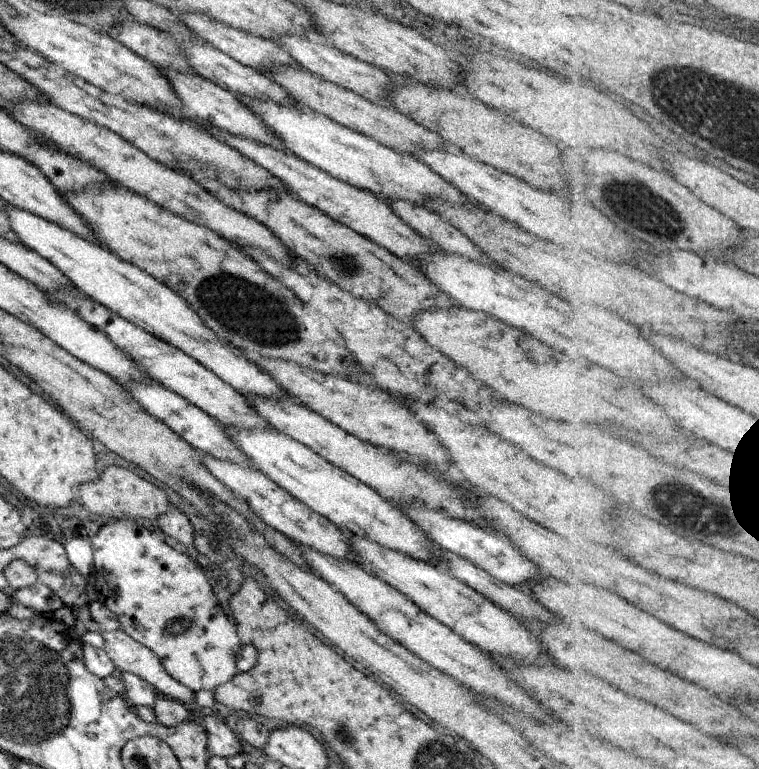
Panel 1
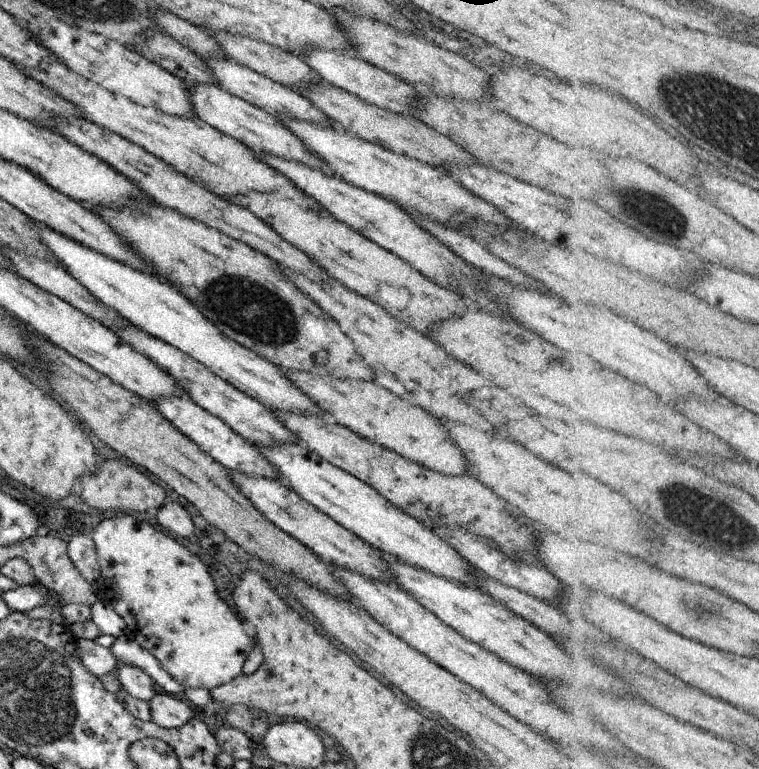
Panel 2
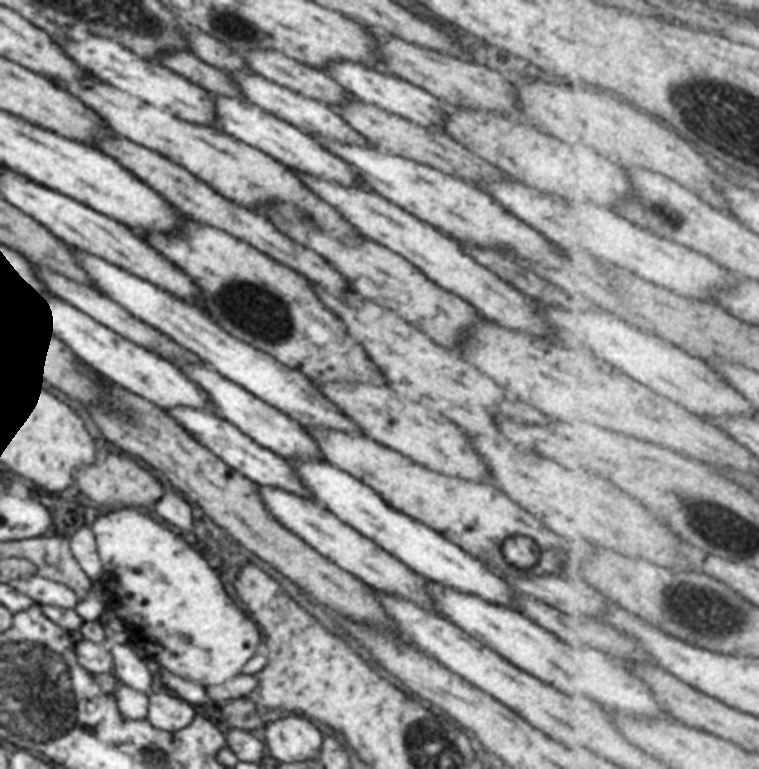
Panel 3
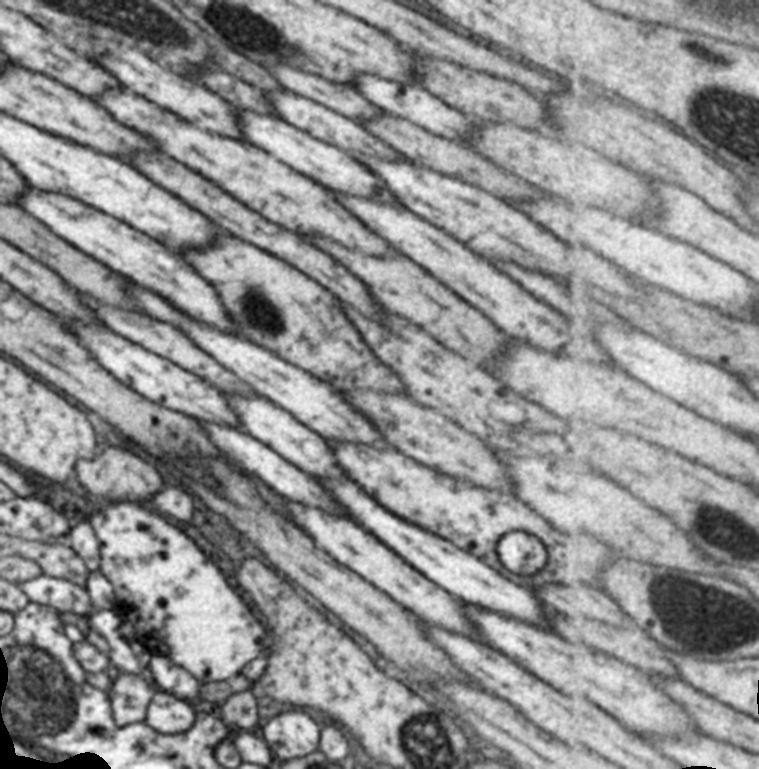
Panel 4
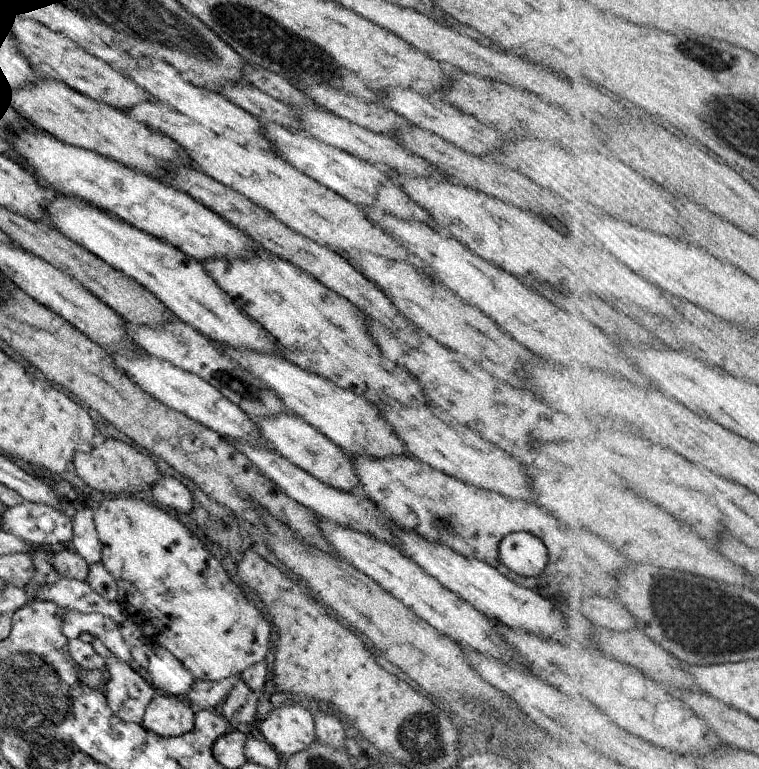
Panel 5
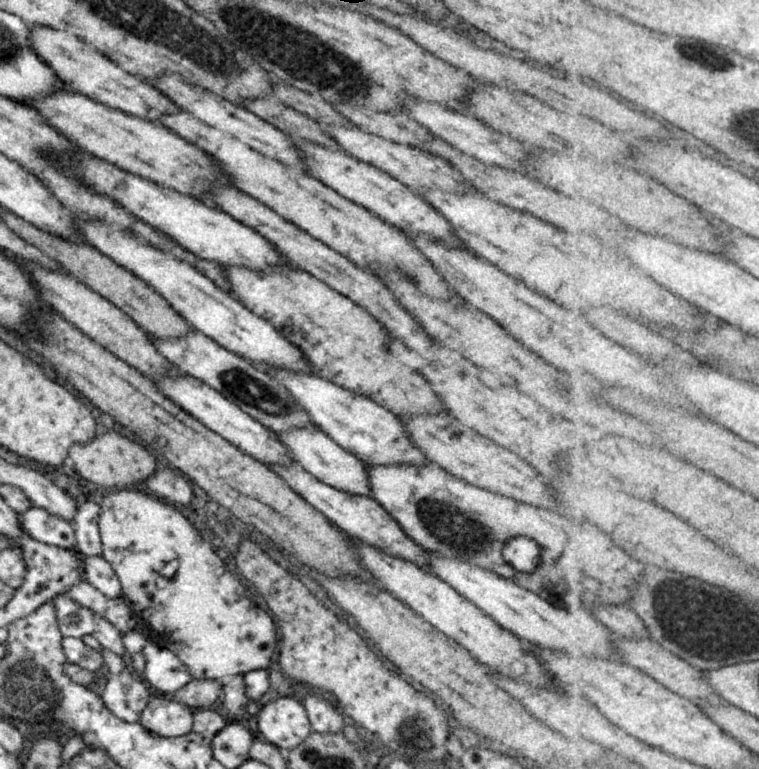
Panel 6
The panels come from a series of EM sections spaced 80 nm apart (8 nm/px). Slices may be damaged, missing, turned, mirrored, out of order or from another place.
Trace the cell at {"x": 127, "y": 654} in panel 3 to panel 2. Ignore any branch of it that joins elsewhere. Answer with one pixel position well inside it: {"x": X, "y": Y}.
{"x": 135, "y": 683}

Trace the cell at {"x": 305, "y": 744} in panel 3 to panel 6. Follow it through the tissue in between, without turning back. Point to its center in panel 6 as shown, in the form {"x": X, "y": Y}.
{"x": 284, "y": 724}

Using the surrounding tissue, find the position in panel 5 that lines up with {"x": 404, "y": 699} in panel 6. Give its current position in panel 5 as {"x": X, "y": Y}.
{"x": 404, "y": 699}

